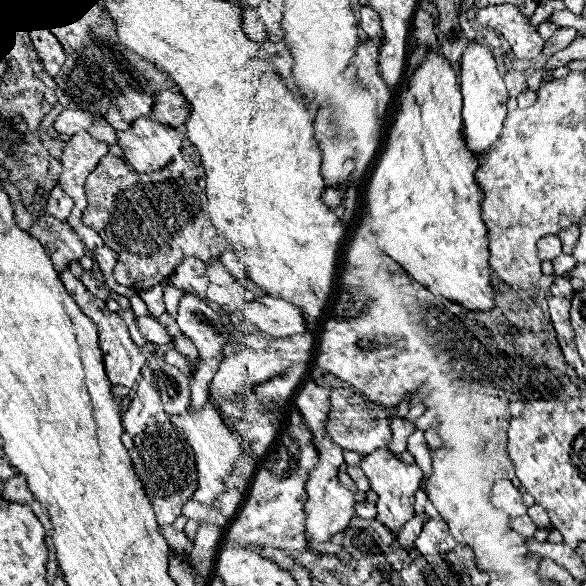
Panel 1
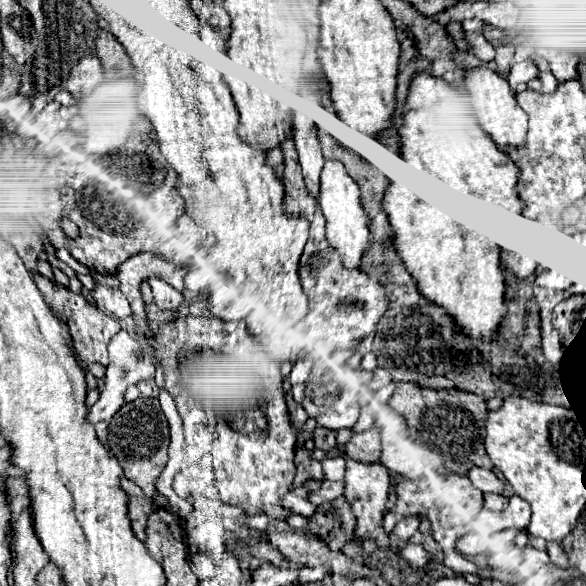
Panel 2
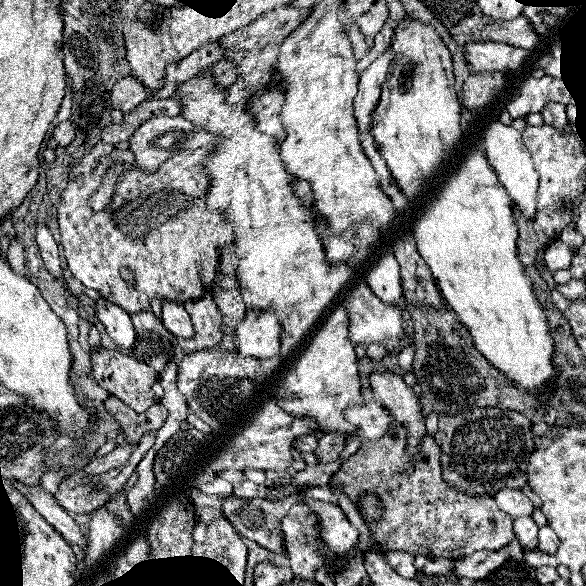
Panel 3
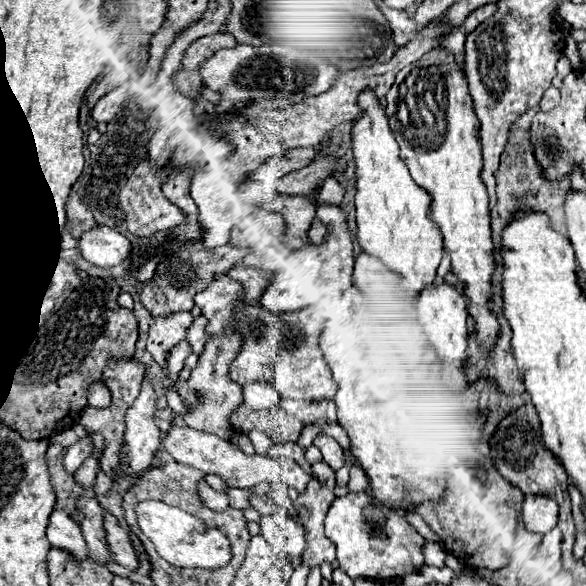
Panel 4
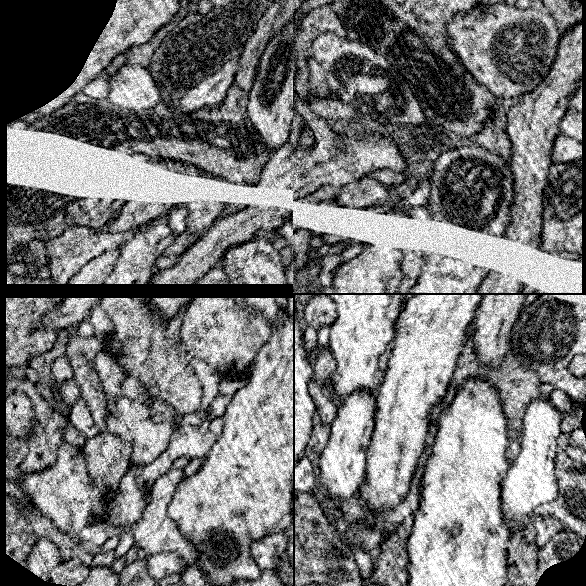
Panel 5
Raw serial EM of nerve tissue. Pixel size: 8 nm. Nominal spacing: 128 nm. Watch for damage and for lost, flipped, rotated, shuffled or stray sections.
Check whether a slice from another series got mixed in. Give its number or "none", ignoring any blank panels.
none

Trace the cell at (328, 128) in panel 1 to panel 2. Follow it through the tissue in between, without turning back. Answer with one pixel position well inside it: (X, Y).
(342, 310)

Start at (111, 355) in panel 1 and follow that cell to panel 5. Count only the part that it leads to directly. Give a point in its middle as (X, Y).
(137, 340)

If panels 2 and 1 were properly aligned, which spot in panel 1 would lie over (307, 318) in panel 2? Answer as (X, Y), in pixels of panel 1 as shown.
(346, 347)

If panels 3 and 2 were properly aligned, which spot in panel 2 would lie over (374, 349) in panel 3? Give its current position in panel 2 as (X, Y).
(329, 340)

